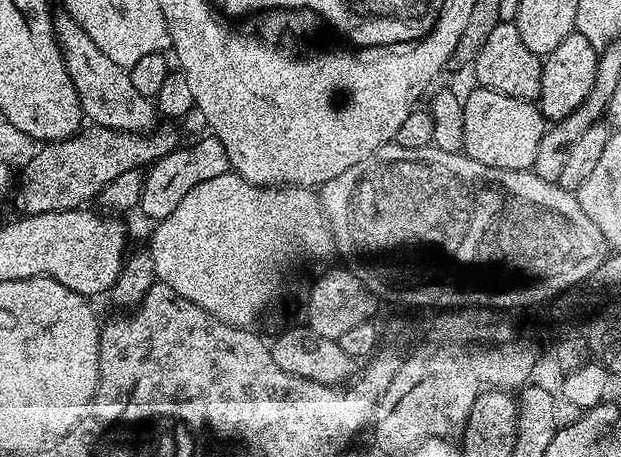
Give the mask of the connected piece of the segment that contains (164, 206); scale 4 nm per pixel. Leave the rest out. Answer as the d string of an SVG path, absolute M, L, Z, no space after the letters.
M213 136L205 137L200 139L195 146L183 145L168 156L156 160L145 171L146 179L142 189L140 210L141 213L144 212L148 217L154 218L155 223L165 220L177 208L180 200L184 200L184 196L188 196L188 192L196 188L196 184L204 184L204 180L212 180L215 176L231 173L228 151L224 148L222 141Z

